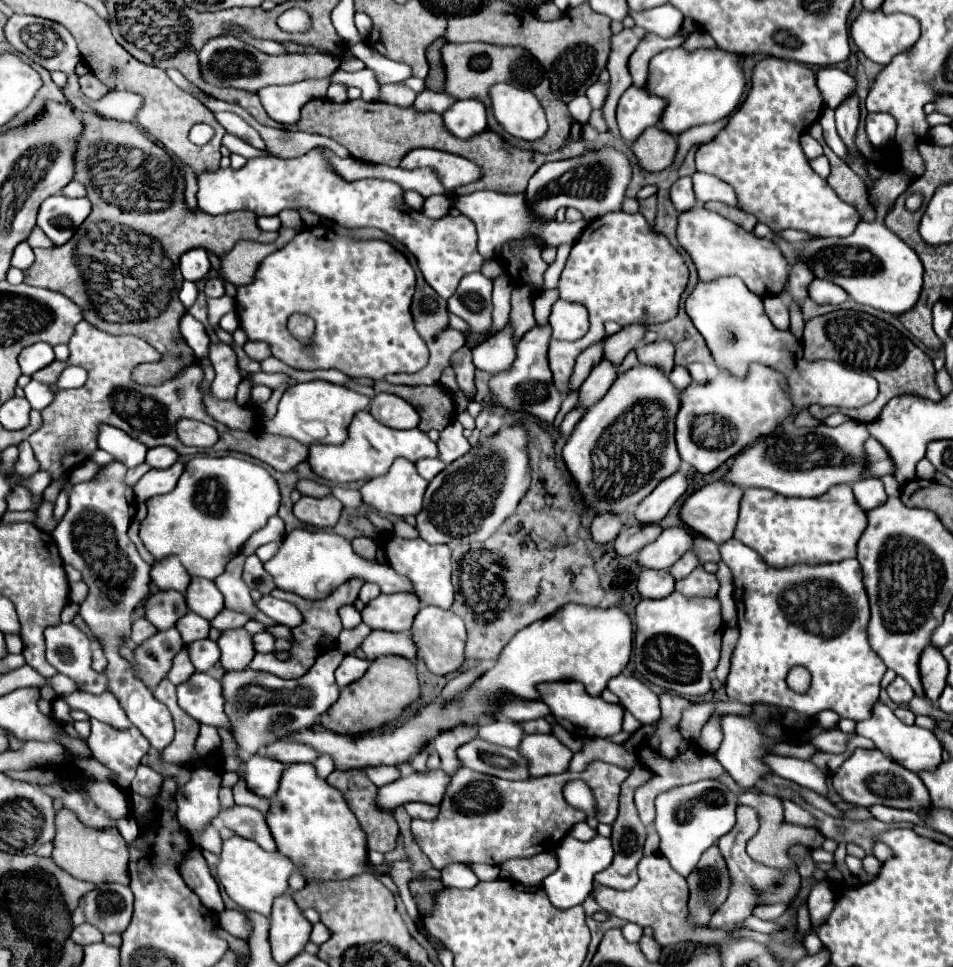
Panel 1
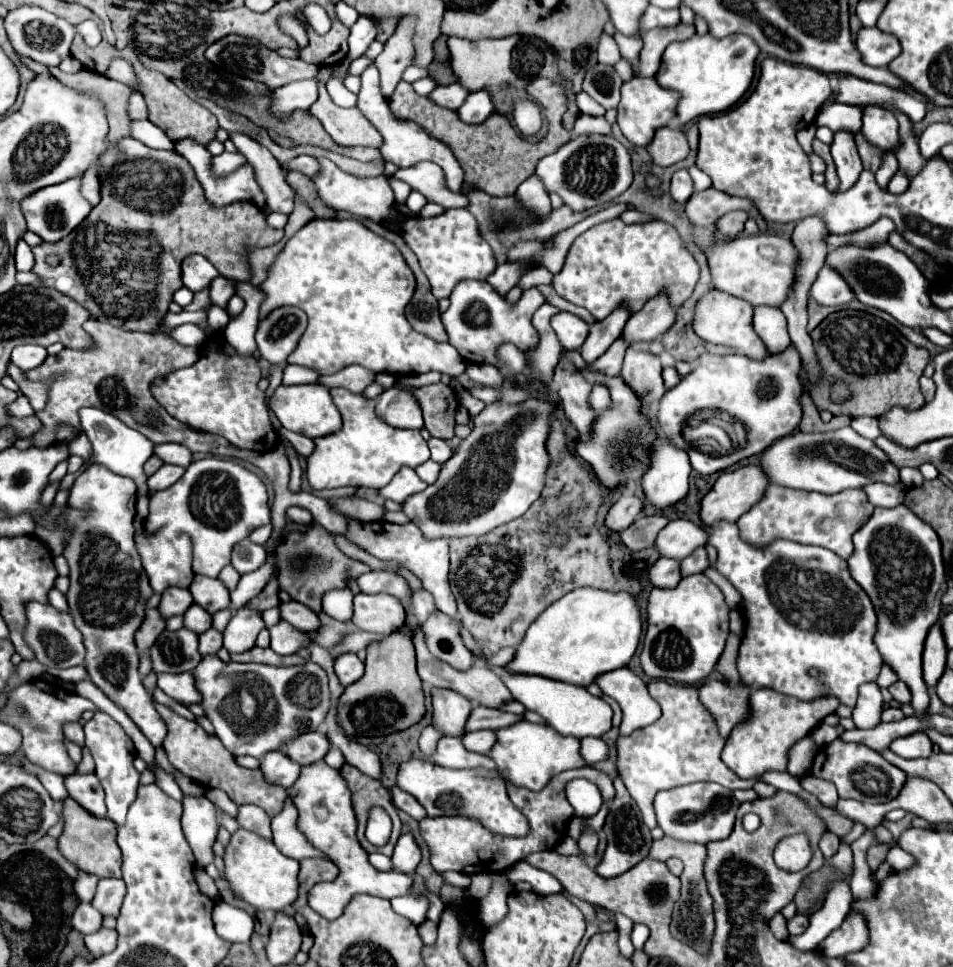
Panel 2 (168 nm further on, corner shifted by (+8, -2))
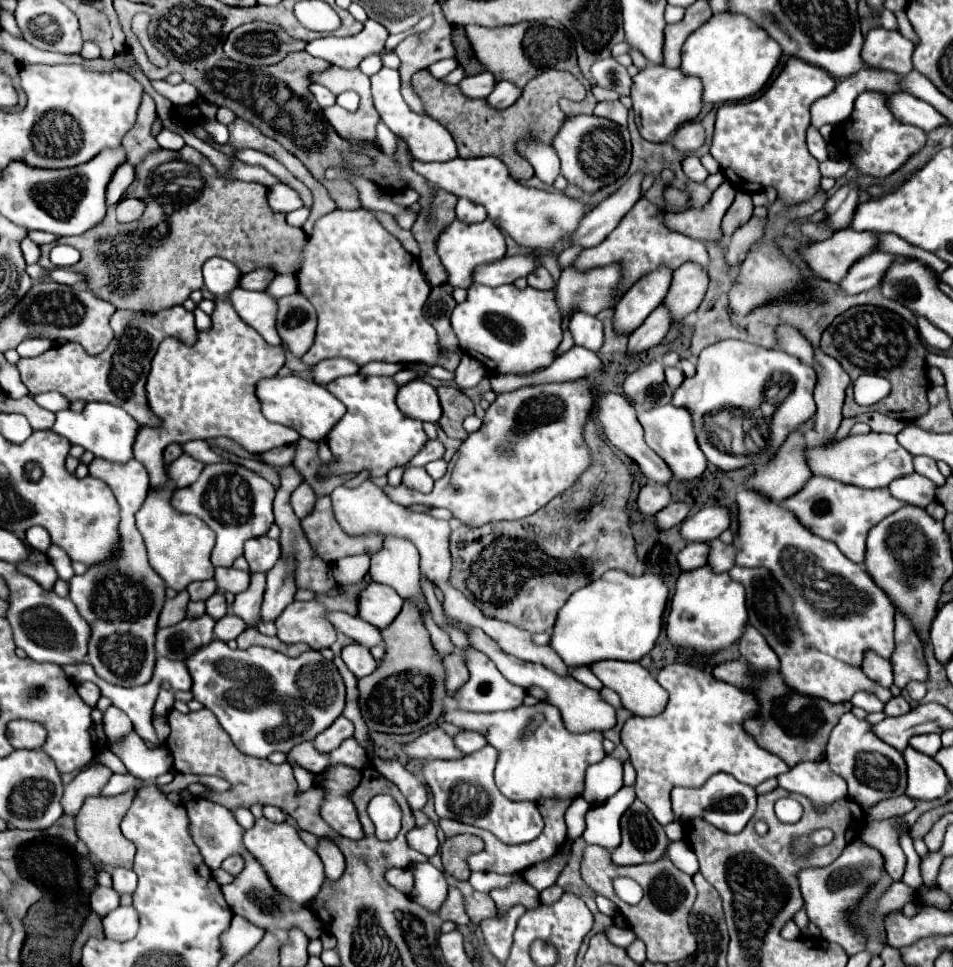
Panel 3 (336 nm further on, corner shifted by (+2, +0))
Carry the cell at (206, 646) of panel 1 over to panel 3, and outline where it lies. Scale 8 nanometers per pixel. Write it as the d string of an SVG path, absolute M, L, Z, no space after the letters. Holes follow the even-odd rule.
M226 614L224 618L220 618L214 626L214 638L222 640L222 642L230 642L234 640L238 634L242 634L246 630L246 624L234 616L234 614Z

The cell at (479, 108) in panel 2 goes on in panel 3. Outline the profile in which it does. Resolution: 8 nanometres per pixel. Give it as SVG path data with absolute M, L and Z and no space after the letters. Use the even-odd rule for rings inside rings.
M502 80L502 82L498 82L494 86L494 90L486 98L486 102L488 102L488 106L492 106L496 110L504 110L504 108L512 106L518 100L520 94L522 94L520 88L516 88L516 86L512 86L512 84L508 84L508 82Z

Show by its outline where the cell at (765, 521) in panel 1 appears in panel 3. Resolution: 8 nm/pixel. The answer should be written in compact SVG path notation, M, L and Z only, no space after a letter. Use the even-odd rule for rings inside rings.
M812 476L800 492L782 500L780 506L794 512L800 524L810 532L814 532L816 536L828 542L834 542L846 558L854 560L856 564L862 564L868 530L876 526L880 520L884 520L886 516L890 516L892 512L896 512L898 508L902 508L904 502L892 498L888 488L866 490L848 484L836 484L834 480L828 478Z

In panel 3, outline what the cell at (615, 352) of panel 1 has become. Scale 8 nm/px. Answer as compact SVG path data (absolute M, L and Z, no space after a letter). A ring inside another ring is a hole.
M684 264L678 270L674 270L668 294L662 300L662 306L668 308L672 324L684 320L684 316L692 314L706 292L708 286L708 274L698 264Z

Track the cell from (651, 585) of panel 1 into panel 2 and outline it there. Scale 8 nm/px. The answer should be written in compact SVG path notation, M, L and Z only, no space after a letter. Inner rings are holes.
M660 558L656 566L652 566L650 570L650 580L656 588L672 588L676 586L682 576L678 574L678 562L680 560L672 560L672 558Z

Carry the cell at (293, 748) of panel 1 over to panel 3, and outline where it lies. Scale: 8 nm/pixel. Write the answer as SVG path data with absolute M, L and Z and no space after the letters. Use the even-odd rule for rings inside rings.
M340 716L330 728L326 728L324 732L320 732L320 736L314 738L314 748L322 754L330 754L334 748L338 748L346 738L352 738L352 722L346 720L344 716Z

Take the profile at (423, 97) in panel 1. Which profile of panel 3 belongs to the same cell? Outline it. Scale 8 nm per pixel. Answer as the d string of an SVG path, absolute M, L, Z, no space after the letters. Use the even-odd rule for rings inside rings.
M482 72L482 74L476 74L476 76L468 76L464 78L458 88L460 92L466 96L466 98L486 98L488 92L492 92L494 88L494 80L492 80L492 74L490 72Z

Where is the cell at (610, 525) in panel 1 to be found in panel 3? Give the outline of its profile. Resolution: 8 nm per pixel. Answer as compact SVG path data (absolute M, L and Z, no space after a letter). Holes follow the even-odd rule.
M646 484L636 498L638 512L644 516L654 516L660 508L664 508L670 502L670 492L664 484Z

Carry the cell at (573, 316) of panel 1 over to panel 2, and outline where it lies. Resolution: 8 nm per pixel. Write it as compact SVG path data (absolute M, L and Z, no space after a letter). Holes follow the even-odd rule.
M570 312L556 314L552 318L552 328L558 334L560 344L566 350L578 350L584 344L584 338L588 336L588 330L590 330L590 326L582 318L578 318Z

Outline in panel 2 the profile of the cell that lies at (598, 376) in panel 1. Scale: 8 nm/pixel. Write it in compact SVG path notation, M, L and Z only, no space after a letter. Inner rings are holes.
M620 336L620 338L606 350L606 354L602 354L602 356L592 364L592 368L594 368L594 370L602 370L602 372L608 374L608 376L618 376L620 370L622 370L622 358L624 358L624 352L626 352L628 346L630 346L630 344Z

